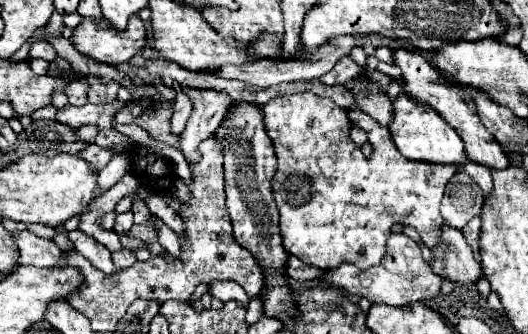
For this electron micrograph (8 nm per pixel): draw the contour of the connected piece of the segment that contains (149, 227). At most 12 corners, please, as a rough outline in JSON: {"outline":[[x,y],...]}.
{"outline":[[154,215],[132,225],[128,235],[142,241],[156,239]]}

